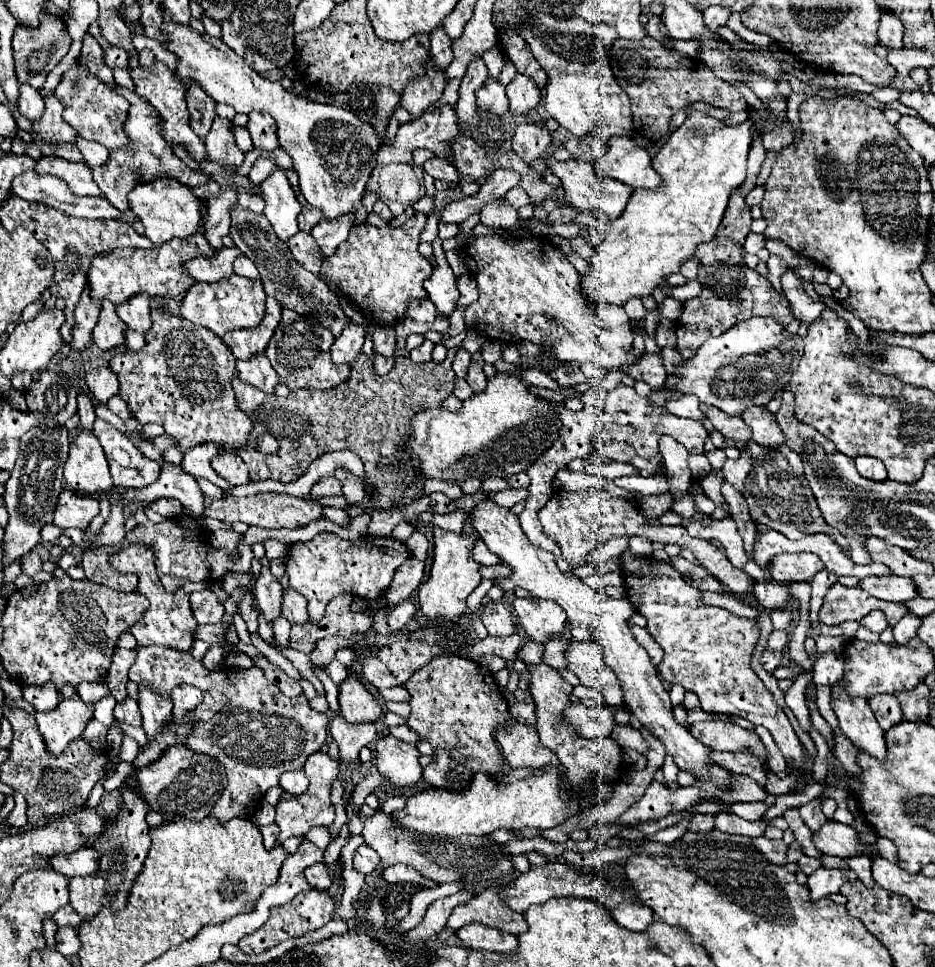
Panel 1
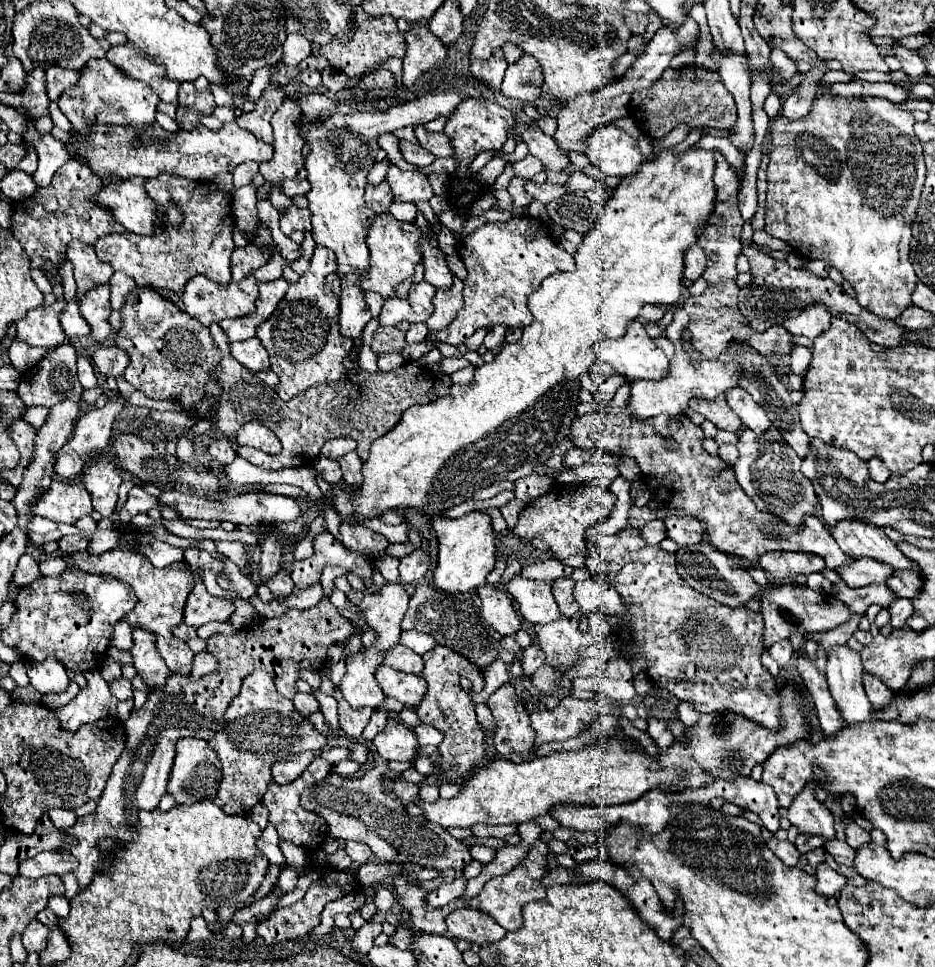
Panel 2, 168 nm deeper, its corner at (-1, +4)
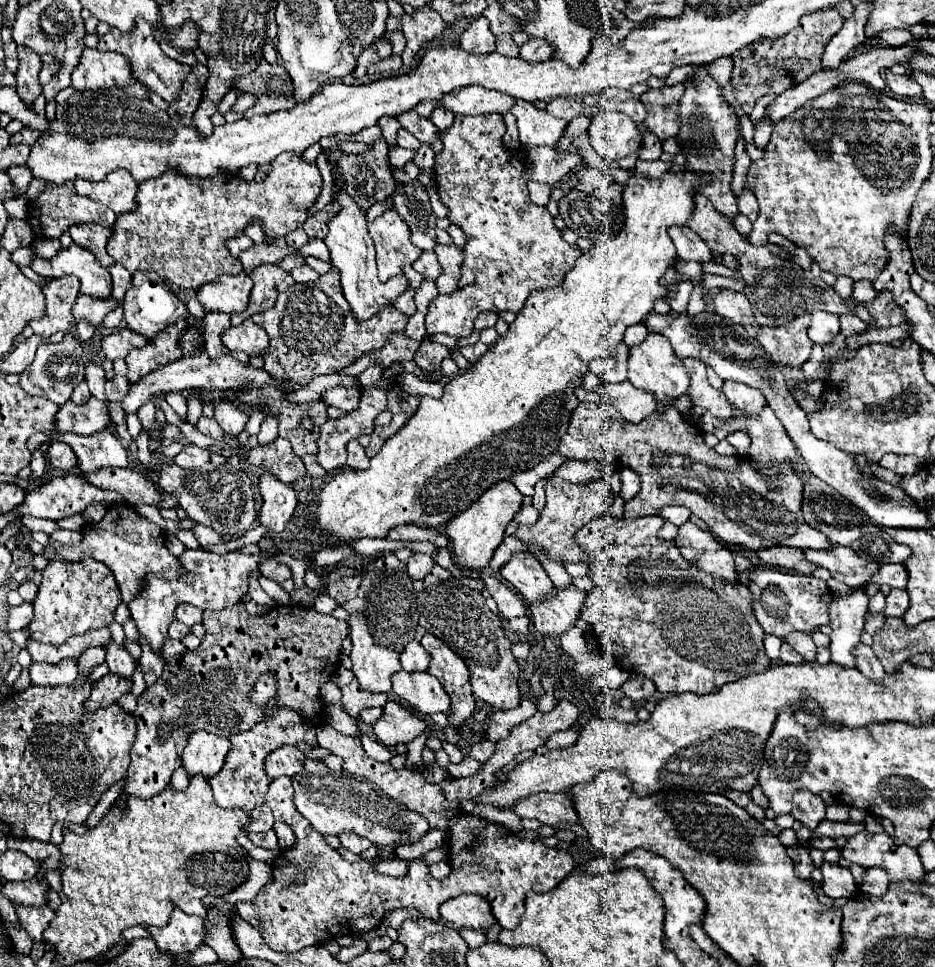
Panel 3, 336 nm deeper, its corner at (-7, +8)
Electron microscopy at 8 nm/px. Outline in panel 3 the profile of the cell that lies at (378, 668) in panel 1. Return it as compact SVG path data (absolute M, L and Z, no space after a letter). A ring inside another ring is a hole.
M400 671L392 677L394 693L410 703L416 711L424 715L434 713L448 713L450 711L450 697L446 695L442 683L436 681L430 673L408 673Z

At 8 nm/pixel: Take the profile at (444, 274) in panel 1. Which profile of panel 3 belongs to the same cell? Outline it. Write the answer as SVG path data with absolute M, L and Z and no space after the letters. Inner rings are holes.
M394 169L394 177L400 183L400 191L392 195L394 207L400 217L408 223L412 237L410 241L420 249L436 247L436 215L430 207L430 197L424 185L416 187L402 169Z

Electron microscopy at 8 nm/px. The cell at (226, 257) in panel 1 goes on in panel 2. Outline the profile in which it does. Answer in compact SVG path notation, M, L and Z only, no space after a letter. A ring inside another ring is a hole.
M246 245L246 247L238 247L232 251L232 279L242 279L248 277L252 273L252 269L266 265L266 257L270 251L266 249L258 249L254 245Z

